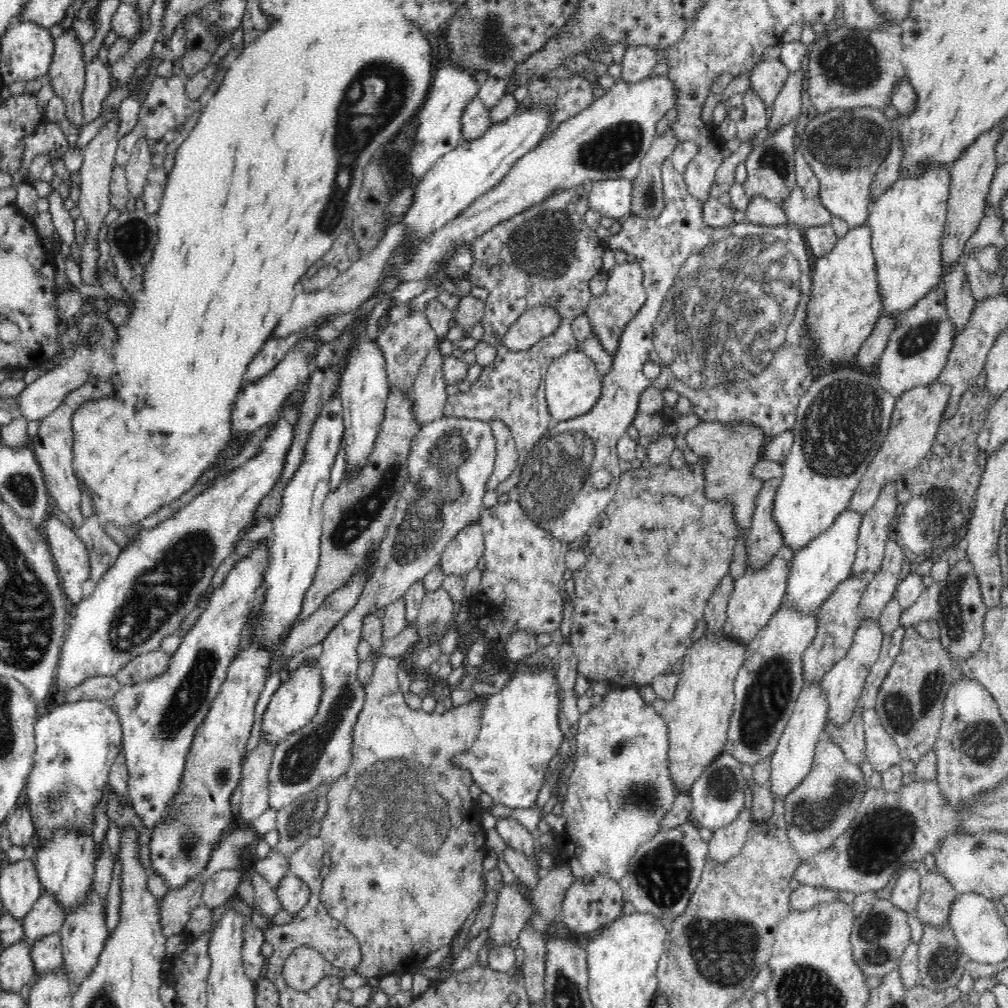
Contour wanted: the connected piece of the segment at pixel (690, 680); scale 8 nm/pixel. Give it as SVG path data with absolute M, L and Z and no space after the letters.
M724 632L705 633L691 643L683 658L679 683L674 696L666 701L666 707L661 713L668 727L668 768L672 781L675 783L677 794L691 794L694 782L703 774L707 766L722 752L727 741L729 722L734 710L734 688L736 675L744 662L746 645L734 641Z

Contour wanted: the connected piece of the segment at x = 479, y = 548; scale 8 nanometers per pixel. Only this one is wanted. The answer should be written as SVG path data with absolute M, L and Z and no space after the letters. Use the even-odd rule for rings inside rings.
M478 521L467 524L445 546L438 564L446 576L466 577L484 552L484 537Z

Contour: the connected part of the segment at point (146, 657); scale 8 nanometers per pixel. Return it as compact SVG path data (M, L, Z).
M161 649L144 652L126 662L124 668L120 668L115 676L121 686L144 682L148 678L164 674L164 670L168 670L169 662L170 656Z

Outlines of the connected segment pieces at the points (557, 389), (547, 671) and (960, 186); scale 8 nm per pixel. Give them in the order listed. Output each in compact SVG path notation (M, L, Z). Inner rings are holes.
M582 350L567 351L556 358L545 376L545 399L555 423L586 414L598 402L602 392L601 376L592 359Z
M539 658L545 663L543 669L516 669L502 689L485 700L480 732L472 748L467 751L467 768L473 783L482 792L490 794L494 804L511 809L528 809L536 805L545 783L548 764L564 742L564 732L558 723L557 675L548 658Z
M1001 123L982 133L950 167L950 190L944 236L941 240L942 268L950 268L960 262L967 240L976 232L984 216L987 196L997 169L996 145L1002 136Z

